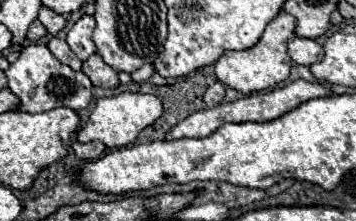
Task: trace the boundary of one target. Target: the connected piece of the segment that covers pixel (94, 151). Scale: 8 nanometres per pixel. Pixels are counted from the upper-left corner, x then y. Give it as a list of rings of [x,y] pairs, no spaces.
[[[74,140],[72,150],[80,160],[96,160],[106,152],[106,146],[102,142],[86,142],[86,144],[82,144],[82,142]]]

